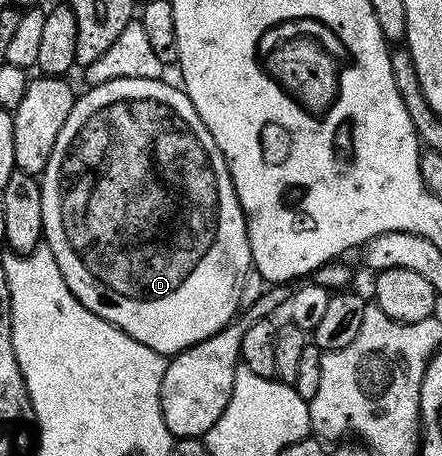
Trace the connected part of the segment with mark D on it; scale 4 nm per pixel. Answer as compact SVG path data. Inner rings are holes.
M113 79L90 86L86 90L88 93L80 92L75 98L73 111L69 111L69 119L65 119L65 127L61 127L61 135L57 135L57 143L53 143L53 155L49 155L49 163L45 163L39 183L43 235L61 267L61 275L69 291L73 291L78 301L93 311L93 315L125 331L137 339L137 343L145 343L145 347L164 355L179 354L226 328L237 313L235 304L239 301L239 280L246 275L247 269L249 273L252 268L247 221L227 170L227 160L221 155L209 127L201 123L201 115L197 115L186 92L175 85L170 85L167 79Z

